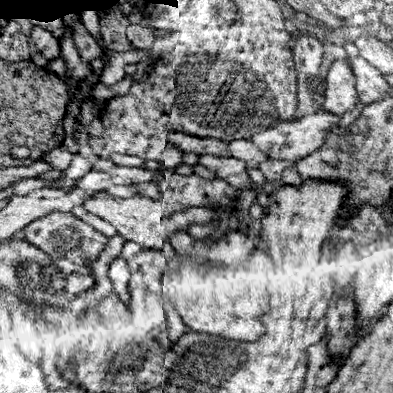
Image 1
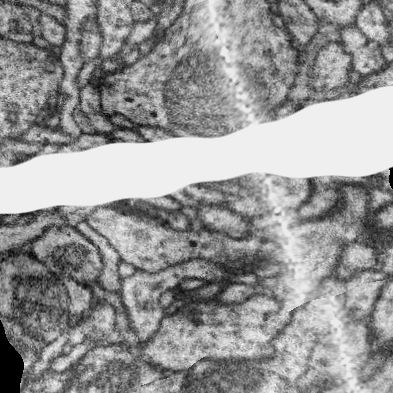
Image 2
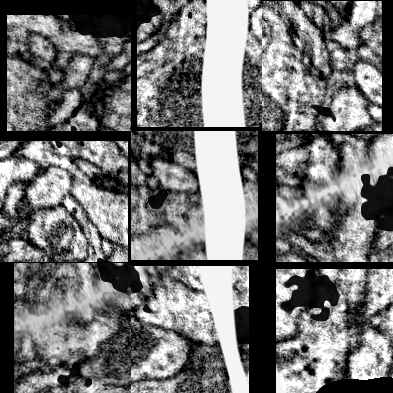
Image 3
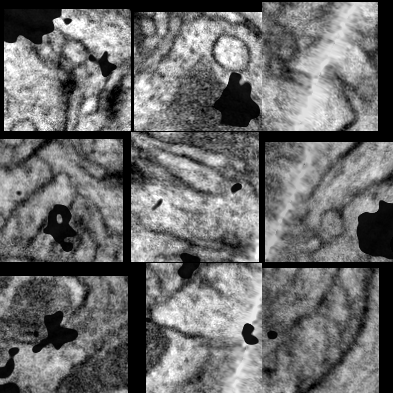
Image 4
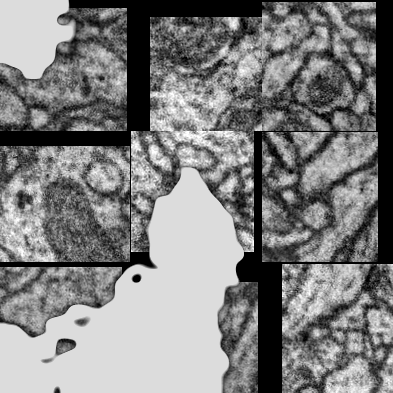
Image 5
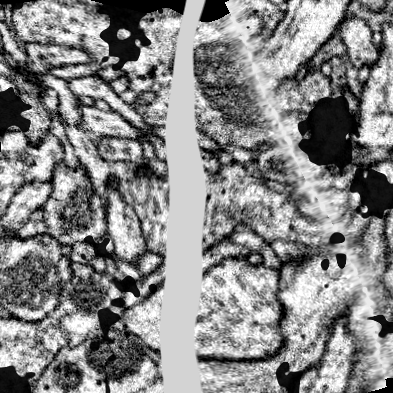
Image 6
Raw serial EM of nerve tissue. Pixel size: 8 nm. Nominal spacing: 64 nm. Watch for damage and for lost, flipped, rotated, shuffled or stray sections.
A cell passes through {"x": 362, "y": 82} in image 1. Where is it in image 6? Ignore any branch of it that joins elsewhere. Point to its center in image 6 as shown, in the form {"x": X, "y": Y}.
{"x": 354, "y": 33}

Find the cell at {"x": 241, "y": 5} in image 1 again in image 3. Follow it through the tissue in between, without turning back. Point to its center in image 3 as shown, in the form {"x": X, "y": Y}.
{"x": 175, "y": 87}

